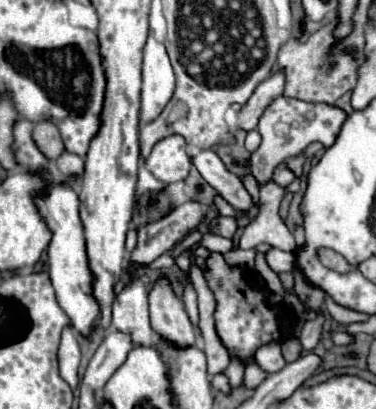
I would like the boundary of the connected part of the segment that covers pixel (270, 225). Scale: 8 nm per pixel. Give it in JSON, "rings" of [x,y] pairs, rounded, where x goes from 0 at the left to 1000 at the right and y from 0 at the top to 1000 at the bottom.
{"rings":[[[718,445],[691,465],[691,513],[681,533],[644,557],[633,582],[638,611],[665,611],[697,592],[718,592],[729,606],[782,616],[787,601],[809,597],[809,557],[793,553],[777,577],[777,567],[761,557],[761,548],[739,528],[739,504],[755,474],[761,474],[761,460],[739,455],[734,445]]]}

